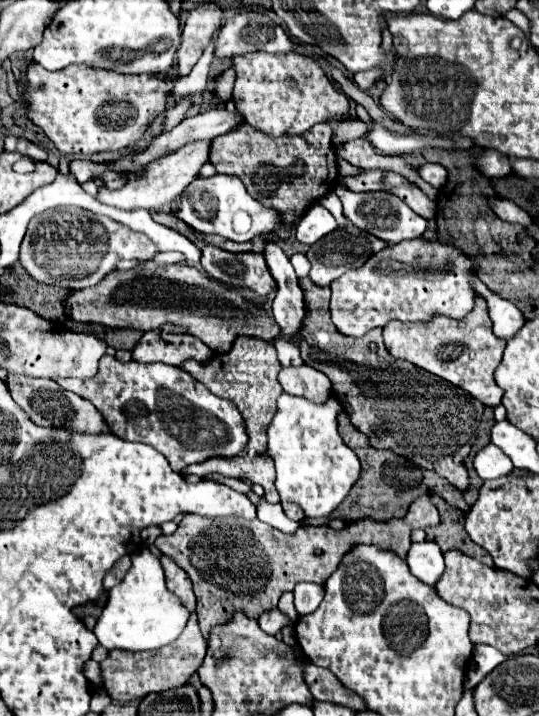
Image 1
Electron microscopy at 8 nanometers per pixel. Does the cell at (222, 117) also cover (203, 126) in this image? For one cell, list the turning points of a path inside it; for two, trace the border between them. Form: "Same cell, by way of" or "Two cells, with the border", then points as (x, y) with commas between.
Same cell, by way of (212, 121)

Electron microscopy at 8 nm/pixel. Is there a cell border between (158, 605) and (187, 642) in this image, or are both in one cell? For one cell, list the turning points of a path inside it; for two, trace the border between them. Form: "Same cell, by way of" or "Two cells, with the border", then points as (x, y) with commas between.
Two cells, with the border (109, 651), (121, 649), (129, 650), (130, 652), (149, 652), (151, 650), (158, 650), (163, 646), (168, 646), (184, 632), (191, 614)

